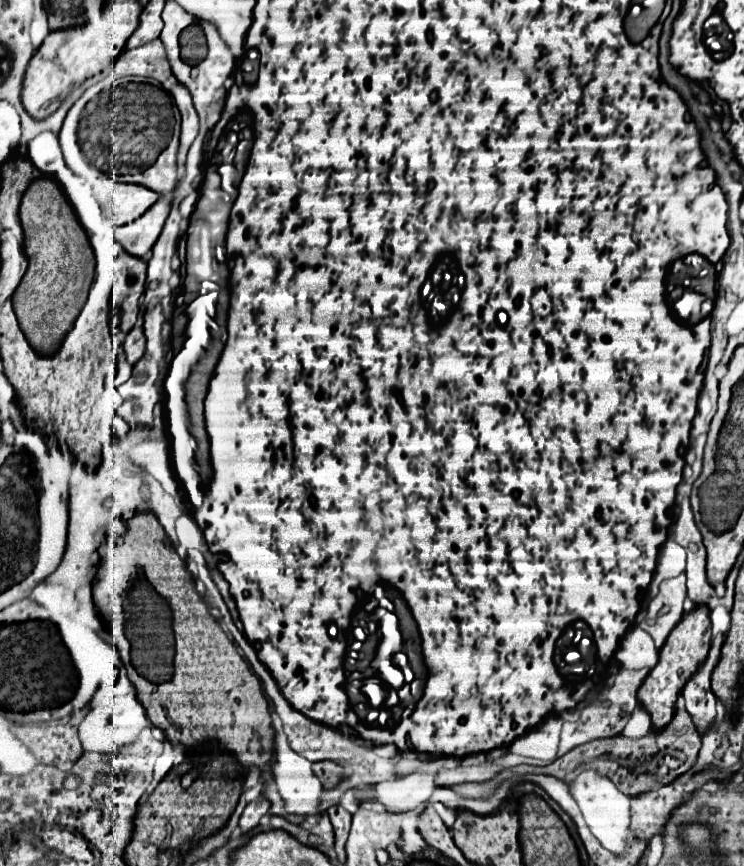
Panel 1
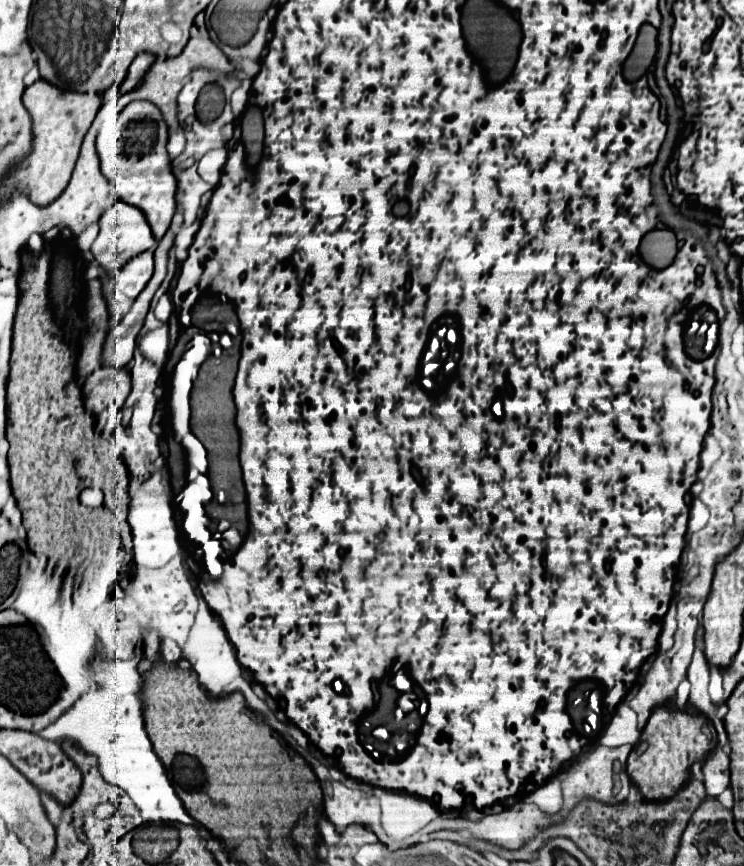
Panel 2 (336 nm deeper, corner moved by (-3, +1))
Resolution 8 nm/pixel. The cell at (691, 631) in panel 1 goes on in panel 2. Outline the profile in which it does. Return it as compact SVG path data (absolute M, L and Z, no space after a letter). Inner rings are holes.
M660 706L652 712L644 732L642 742L648 744L648 748L638 754L636 750L630 752L626 762L626 772L630 776L630 782L638 786L642 800L646 802L664 802L676 796L688 784L692 776L692 764L702 762L710 752L716 748L716 730L710 720L704 716L680 712L672 706Z

